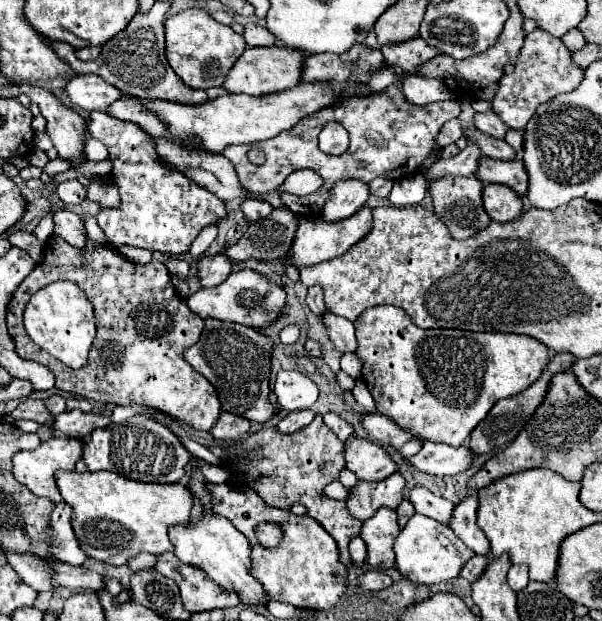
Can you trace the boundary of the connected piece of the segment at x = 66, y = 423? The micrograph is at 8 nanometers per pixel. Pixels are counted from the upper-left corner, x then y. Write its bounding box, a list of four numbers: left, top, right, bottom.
[54,411,111,437]

